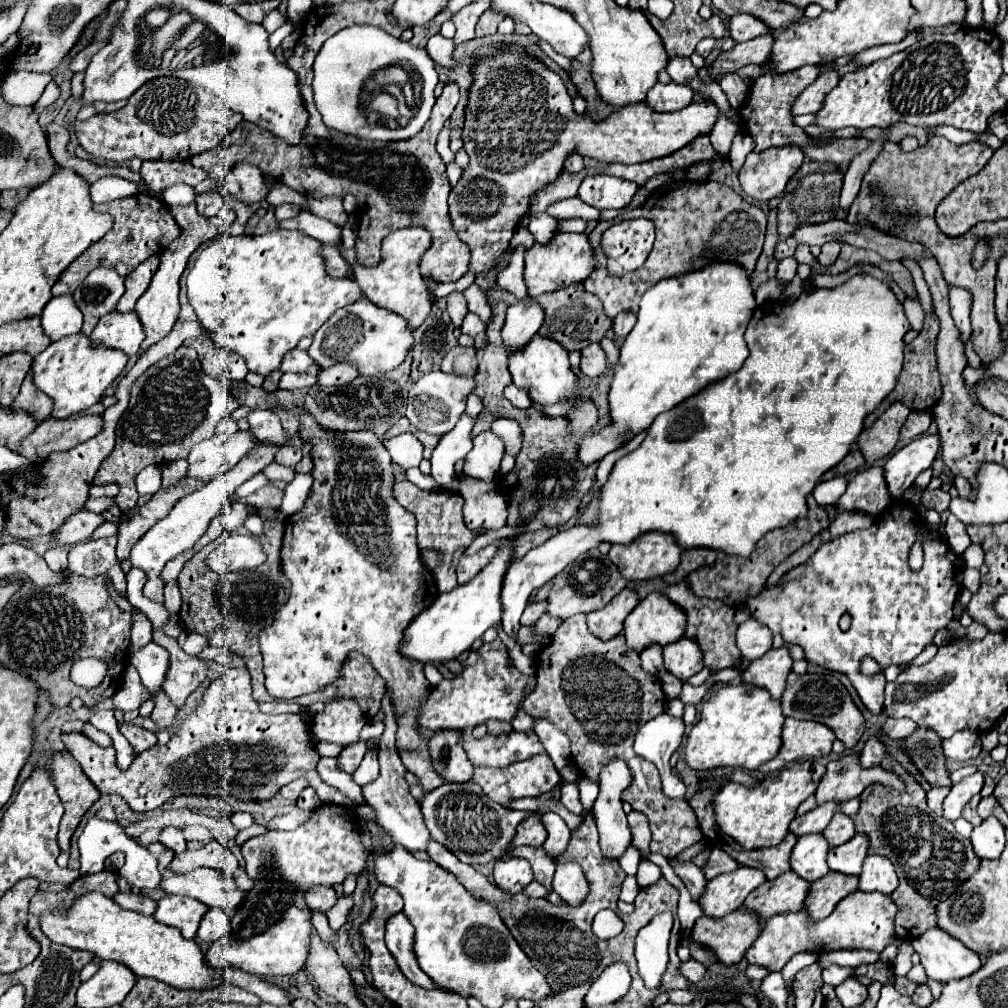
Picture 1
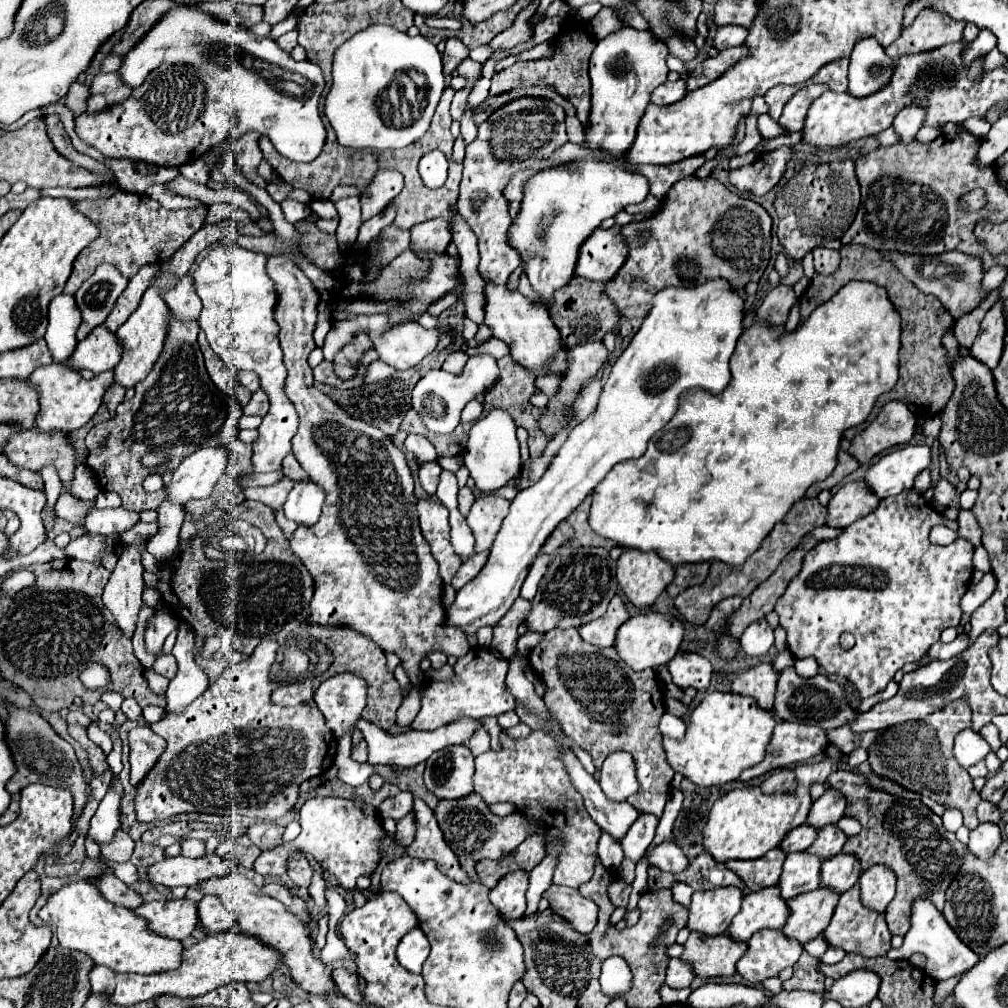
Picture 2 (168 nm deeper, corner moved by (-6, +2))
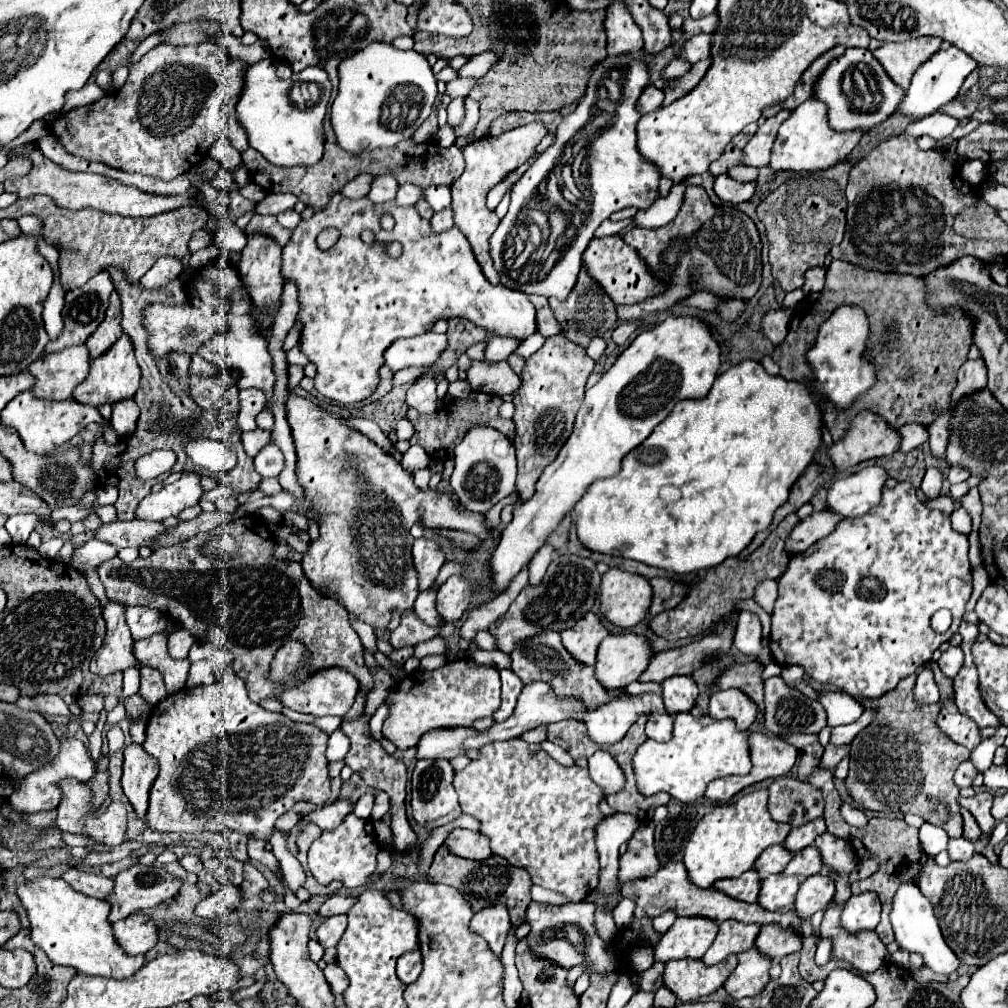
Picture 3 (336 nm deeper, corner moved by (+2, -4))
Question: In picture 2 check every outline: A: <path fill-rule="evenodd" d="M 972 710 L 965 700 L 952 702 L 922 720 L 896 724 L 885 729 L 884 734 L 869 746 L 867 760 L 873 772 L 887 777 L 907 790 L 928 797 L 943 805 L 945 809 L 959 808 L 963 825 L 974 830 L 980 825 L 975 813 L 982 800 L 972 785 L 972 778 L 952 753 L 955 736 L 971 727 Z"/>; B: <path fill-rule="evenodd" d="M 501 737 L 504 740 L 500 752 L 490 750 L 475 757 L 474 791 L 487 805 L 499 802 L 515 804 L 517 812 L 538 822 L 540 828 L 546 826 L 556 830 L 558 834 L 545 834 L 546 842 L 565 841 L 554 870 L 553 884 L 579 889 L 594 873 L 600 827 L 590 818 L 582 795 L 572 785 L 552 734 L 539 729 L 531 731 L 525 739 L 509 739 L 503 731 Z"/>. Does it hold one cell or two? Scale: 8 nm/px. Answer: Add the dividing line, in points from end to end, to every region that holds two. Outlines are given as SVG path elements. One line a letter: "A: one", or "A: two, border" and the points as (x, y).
A: one
B: one

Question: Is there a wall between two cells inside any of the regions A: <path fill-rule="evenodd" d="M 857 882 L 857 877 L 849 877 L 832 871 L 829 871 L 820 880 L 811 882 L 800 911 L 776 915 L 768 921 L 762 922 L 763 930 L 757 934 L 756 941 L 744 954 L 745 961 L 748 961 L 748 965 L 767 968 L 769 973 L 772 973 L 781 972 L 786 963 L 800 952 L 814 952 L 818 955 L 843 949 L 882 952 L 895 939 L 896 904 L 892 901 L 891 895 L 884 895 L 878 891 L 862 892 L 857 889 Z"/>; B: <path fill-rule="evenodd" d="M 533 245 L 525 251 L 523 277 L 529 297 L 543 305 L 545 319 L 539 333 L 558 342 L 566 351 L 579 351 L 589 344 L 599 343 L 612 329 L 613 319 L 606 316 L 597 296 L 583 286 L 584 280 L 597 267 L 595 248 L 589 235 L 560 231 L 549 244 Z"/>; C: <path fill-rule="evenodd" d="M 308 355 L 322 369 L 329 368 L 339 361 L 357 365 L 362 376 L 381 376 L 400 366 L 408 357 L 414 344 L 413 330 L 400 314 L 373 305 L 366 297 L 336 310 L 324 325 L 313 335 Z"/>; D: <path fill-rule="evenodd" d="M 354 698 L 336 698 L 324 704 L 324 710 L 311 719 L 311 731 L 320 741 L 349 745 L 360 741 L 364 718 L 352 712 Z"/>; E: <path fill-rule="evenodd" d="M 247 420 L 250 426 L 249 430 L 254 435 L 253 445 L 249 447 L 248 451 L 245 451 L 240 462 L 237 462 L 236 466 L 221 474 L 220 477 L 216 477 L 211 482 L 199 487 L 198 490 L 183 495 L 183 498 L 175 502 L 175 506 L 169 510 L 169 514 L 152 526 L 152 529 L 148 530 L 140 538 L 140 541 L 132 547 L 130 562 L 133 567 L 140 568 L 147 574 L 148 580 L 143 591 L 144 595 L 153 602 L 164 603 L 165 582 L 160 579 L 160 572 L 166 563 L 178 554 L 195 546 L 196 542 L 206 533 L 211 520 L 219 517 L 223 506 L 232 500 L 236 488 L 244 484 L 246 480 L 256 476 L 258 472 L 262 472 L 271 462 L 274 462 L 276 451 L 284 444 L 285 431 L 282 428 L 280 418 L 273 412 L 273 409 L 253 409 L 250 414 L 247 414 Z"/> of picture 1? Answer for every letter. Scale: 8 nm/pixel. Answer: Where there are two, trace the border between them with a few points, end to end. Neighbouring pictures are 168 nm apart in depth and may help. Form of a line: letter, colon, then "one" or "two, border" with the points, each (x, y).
A: two, border (857, 889), (850, 891), (828, 915), (819, 921), (811, 921), (805, 915), (802, 907)
B: two, border (582, 283), (569, 283), (554, 291), (545, 292), (538, 299)
C: one
D: one
E: two, border (254, 436), (273, 439), (280, 445)

